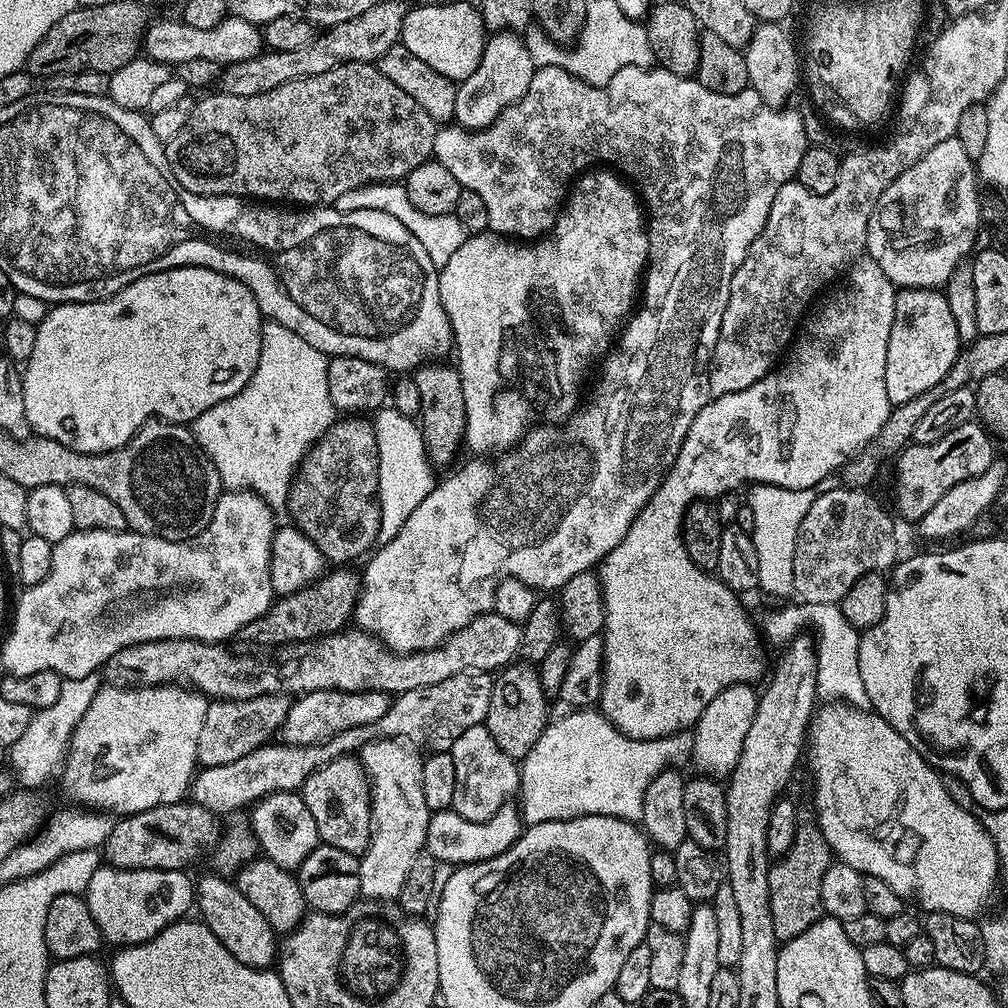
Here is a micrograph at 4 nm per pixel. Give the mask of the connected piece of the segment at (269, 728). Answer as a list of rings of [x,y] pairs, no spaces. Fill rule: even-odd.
[[[256,694],[253,700],[245,698],[220,698],[217,702],[209,703],[206,722],[204,723],[204,734],[200,737],[199,763],[205,768],[210,766],[222,766],[226,762],[234,762],[246,754],[250,754],[256,748],[261,748],[263,744],[269,743],[273,739],[272,731],[279,729],[283,725],[290,707],[289,701],[283,700],[280,694]]]

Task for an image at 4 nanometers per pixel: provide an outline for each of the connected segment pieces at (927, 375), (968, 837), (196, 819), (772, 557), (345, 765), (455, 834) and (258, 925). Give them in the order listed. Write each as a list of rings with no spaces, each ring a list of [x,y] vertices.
[[[905,288],[897,291],[894,306],[894,326],[890,334],[890,346],[886,350],[886,394],[892,405],[910,402],[926,390],[938,386],[942,378],[954,366],[957,354],[961,350],[958,338],[958,326],[954,326],[954,317],[950,314],[950,302],[946,302],[943,291],[934,288]]]
[[[832,702],[827,706],[817,707],[810,721],[810,747],[807,749],[806,756],[807,759],[808,756],[812,759],[812,776],[816,779],[816,816],[820,819],[819,835],[827,840],[829,849],[843,863],[855,868],[864,876],[882,878],[882,882],[886,882],[886,886],[890,886],[890,890],[894,890],[894,894],[898,894],[905,901],[917,900],[928,912],[945,912],[969,918],[979,917],[979,912],[987,906],[992,891],[995,890],[996,884],[998,885],[1000,874],[1000,859],[996,853],[992,836],[985,830],[983,823],[977,817],[975,820],[971,816],[973,813],[969,809],[958,806],[958,802],[954,802],[954,798],[950,798],[947,783],[938,775],[937,769],[924,759],[922,753],[914,750],[914,746],[910,746],[910,742],[906,742],[906,738],[902,738],[902,734],[898,734],[898,730],[894,730],[894,726],[890,726],[890,722],[886,722],[871,710],[863,712],[864,710],[860,706]]]
[[[177,802],[163,804],[145,812],[127,815],[113,825],[112,833],[105,838],[102,856],[113,868],[154,868],[156,870],[191,869],[191,864],[221,840],[217,813],[200,804]]]
[[[756,482],[748,492],[748,512],[752,515],[752,546],[756,556],[756,578],[760,590],[776,596],[790,596],[793,591],[794,546],[806,510],[816,500],[816,488],[782,488],[775,482]]]
[[[355,755],[340,756],[310,774],[304,783],[302,795],[310,814],[314,814],[318,834],[325,845],[328,843],[340,852],[360,853],[365,851],[364,847],[369,847],[372,805],[368,775]]]
[[[505,806],[486,822],[470,822],[466,816],[457,812],[445,810],[436,812],[428,824],[428,833],[424,840],[428,843],[427,855],[433,856],[441,865],[463,866],[465,864],[479,864],[481,860],[489,860],[499,852],[505,852],[522,831],[522,816],[512,806]]]
[[[216,875],[220,876],[204,876],[198,880],[198,908],[200,904],[199,915],[203,923],[207,924],[240,960],[252,968],[271,969],[278,956],[278,933],[258,907],[250,902],[245,889],[231,879],[228,881],[224,877],[227,875]]]

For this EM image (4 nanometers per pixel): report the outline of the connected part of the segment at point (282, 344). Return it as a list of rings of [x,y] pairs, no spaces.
[[[275,322],[265,323],[262,330],[262,354],[258,362],[259,371],[254,374],[251,385],[244,389],[239,396],[231,396],[226,402],[220,402],[218,406],[214,406],[206,412],[203,418],[195,421],[194,431],[196,440],[202,446],[202,450],[210,454],[211,467],[218,470],[221,485],[228,490],[247,490],[255,492],[265,498],[272,498],[275,492],[280,494],[287,493],[293,476],[299,466],[301,459],[305,455],[306,449],[313,443],[315,428],[317,430],[325,430],[333,424],[334,409],[330,402],[330,386],[328,385],[328,361],[329,357],[324,353],[314,350],[314,346],[310,346],[310,342],[306,342],[306,338],[302,338],[298,334],[294,334],[294,330],[286,330],[286,326]]]

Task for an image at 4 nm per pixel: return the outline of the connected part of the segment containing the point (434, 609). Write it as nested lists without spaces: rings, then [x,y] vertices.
[[[540,66],[535,69],[533,80],[530,82],[529,88],[525,94],[516,104],[510,105],[488,128],[483,128],[480,131],[469,131],[464,127],[459,126],[444,126],[437,129],[434,138],[434,150],[432,151],[433,159],[437,160],[440,165],[445,166],[446,170],[450,170],[450,174],[454,174],[454,178],[458,178],[461,188],[469,188],[474,190],[474,194],[479,194],[482,197],[482,202],[486,202],[486,214],[490,214],[490,222],[488,223],[491,231],[505,237],[505,238],[519,238],[521,241],[528,242],[533,238],[543,237],[545,234],[551,233],[556,226],[556,218],[560,215],[560,209],[565,203],[566,197],[570,191],[570,185],[583,173],[585,170],[591,169],[593,166],[615,166],[625,177],[633,176],[636,179],[635,187],[638,189],[639,195],[642,197],[643,207],[646,209],[646,227],[648,230],[648,267],[646,275],[642,280],[642,303],[635,309],[634,315],[629,319],[628,323],[624,325],[619,337],[618,343],[603,357],[602,365],[604,369],[600,372],[600,381],[596,384],[596,400],[592,400],[588,405],[577,407],[576,411],[568,417],[566,423],[563,425],[564,432],[556,432],[560,430],[544,430],[548,432],[540,433],[532,430],[525,435],[524,439],[516,445],[515,448],[505,451],[504,456],[497,464],[468,464],[465,468],[457,470],[453,476],[448,476],[444,481],[437,483],[433,487],[432,493],[426,498],[422,499],[421,505],[408,518],[398,530],[397,536],[393,540],[386,541],[379,545],[378,550],[372,556],[372,561],[365,566],[362,571],[362,587],[360,589],[360,598],[356,601],[356,611],[354,613],[354,620],[361,629],[378,637],[387,647],[403,654],[405,652],[425,652],[427,648],[435,648],[437,644],[443,644],[452,633],[465,628],[467,624],[474,619],[475,616],[481,615],[489,607],[490,601],[493,597],[494,581],[497,578],[511,578],[513,580],[521,580],[526,587],[539,590],[539,588],[552,588],[552,590],[559,590],[566,582],[570,582],[570,578],[574,578],[578,574],[595,569],[597,565],[603,561],[606,554],[610,554],[610,550],[614,550],[614,546],[618,546],[618,542],[622,542],[622,538],[626,534],[626,530],[630,530],[630,526],[634,522],[634,518],[639,514],[646,502],[658,490],[660,483],[664,481],[664,475],[668,472],[668,467],[678,458],[678,450],[682,446],[682,442],[686,438],[686,434],[690,430],[690,422],[694,422],[694,418],[698,414],[698,410],[702,410],[707,406],[710,399],[708,391],[708,365],[712,362],[712,355],[716,352],[716,344],[720,340],[720,331],[722,330],[722,314],[726,314],[726,306],[730,302],[730,282],[734,278],[734,274],[738,270],[738,266],[742,266],[742,262],[746,258],[746,254],[750,250],[750,246],[754,242],[754,238],[758,238],[758,234],[762,234],[762,230],[766,226],[766,218],[770,214],[770,206],[774,206],[774,198],[778,194],[778,190],[782,190],[784,184],[789,183],[795,177],[798,170],[798,162],[802,162],[802,154],[810,147],[810,140],[808,140],[808,132],[804,129],[804,120],[796,112],[780,112],[784,110],[777,110],[773,105],[768,104],[761,98],[758,93],[751,88],[751,86],[744,89],[738,94],[718,94],[706,90],[706,86],[702,86],[700,81],[695,78],[687,76],[679,76],[678,74],[670,74],[670,70],[653,66],[650,68],[638,68],[636,66],[628,66],[622,70],[618,70],[618,74],[614,74],[614,78],[610,78],[608,84],[588,84],[585,80],[580,80],[573,76],[567,68],[563,66]]]

